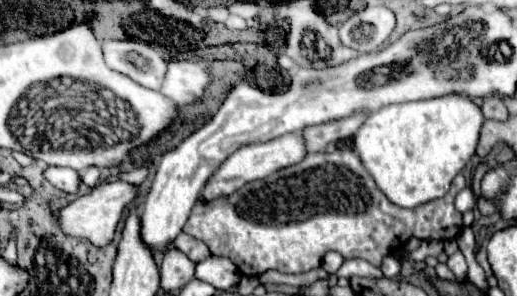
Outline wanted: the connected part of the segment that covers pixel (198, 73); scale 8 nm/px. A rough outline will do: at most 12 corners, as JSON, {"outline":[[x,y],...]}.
{"outline":[[171,61],[159,91],[177,105],[203,97],[203,63]]}

